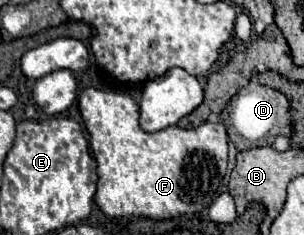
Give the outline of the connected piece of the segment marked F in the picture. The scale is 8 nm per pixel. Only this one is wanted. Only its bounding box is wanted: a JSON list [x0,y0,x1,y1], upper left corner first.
[79,87,227,219]

